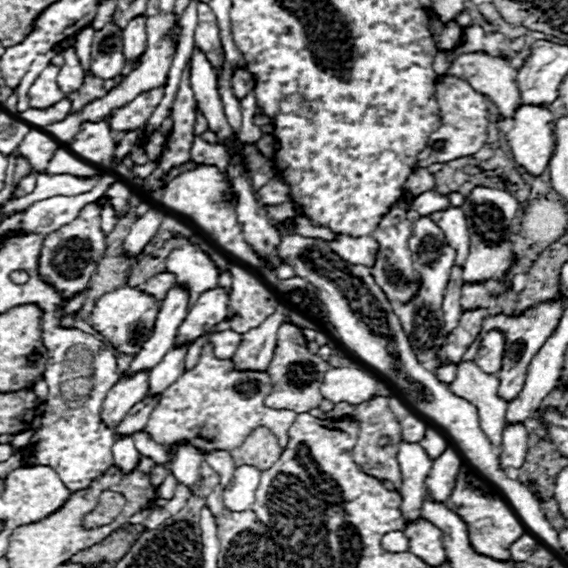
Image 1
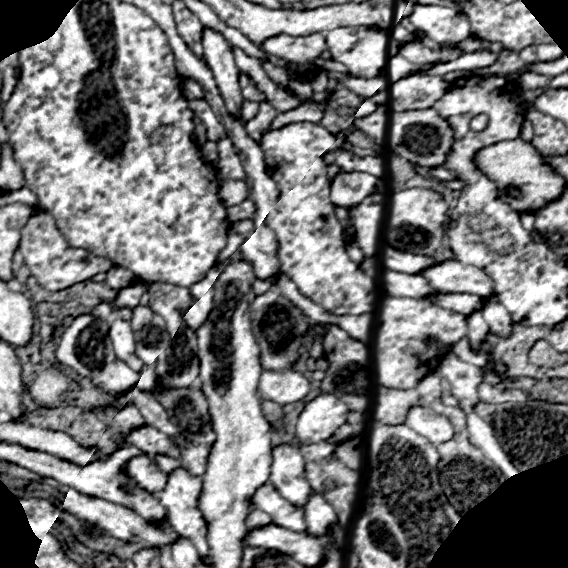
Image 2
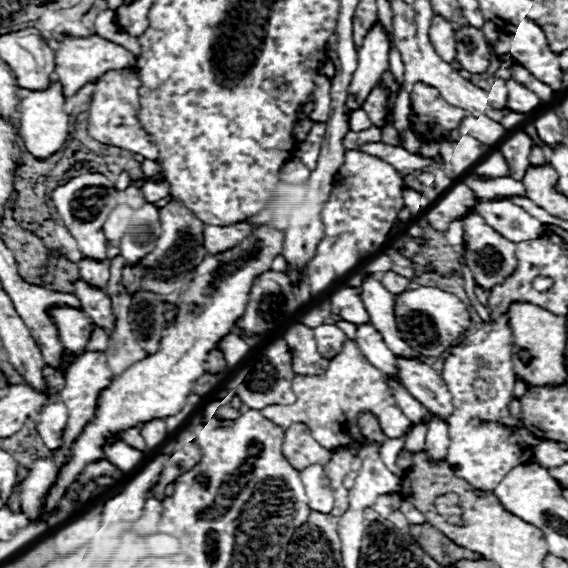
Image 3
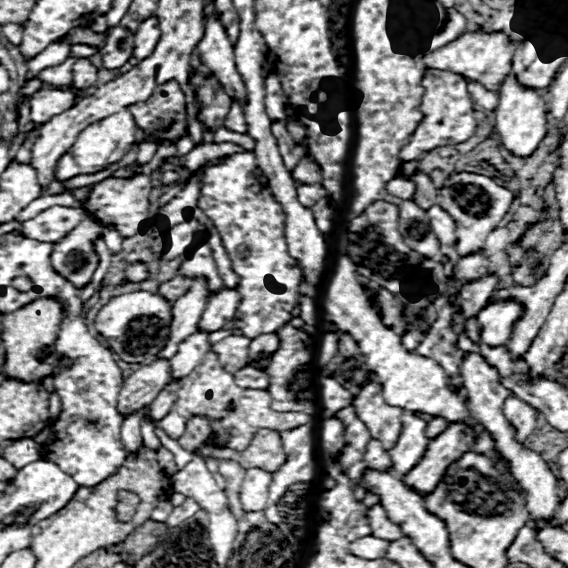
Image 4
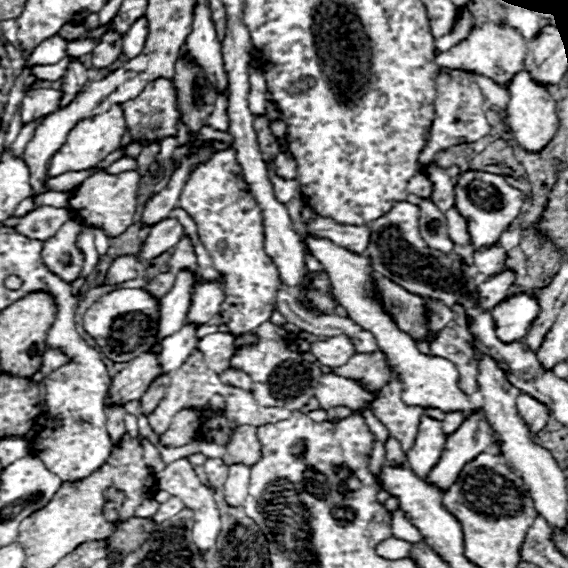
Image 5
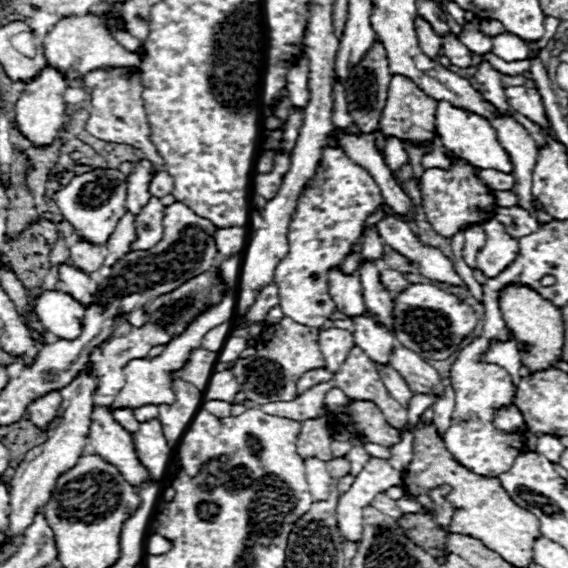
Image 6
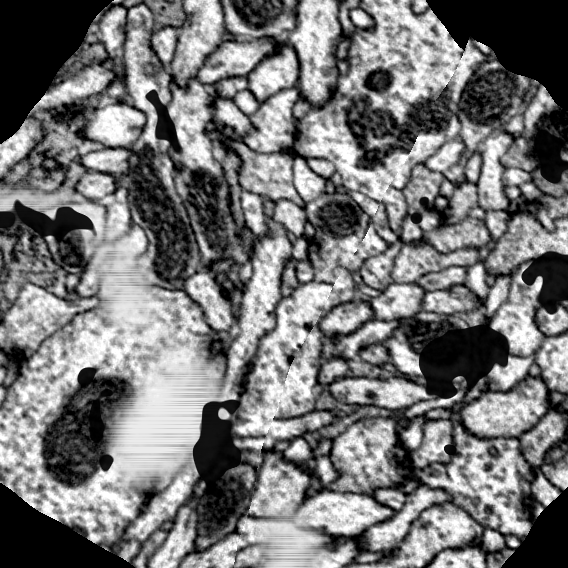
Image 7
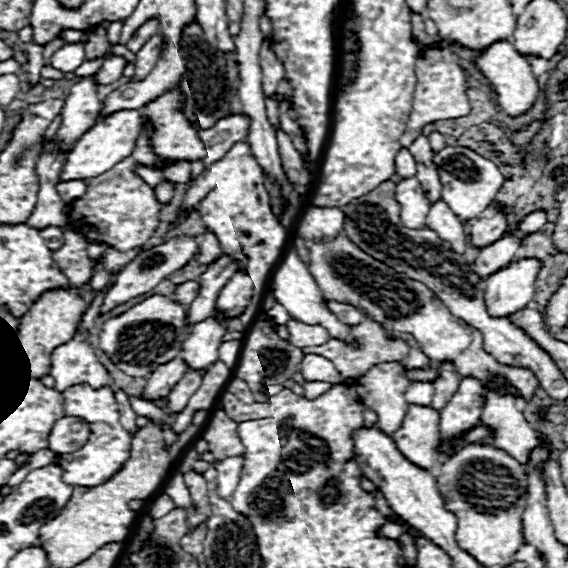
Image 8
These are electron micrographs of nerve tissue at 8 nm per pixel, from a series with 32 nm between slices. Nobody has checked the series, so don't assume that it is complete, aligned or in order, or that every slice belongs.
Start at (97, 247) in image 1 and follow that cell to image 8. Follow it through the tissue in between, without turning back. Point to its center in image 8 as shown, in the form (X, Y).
(73, 260)

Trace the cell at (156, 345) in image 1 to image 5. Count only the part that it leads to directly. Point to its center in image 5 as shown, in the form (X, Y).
(175, 306)

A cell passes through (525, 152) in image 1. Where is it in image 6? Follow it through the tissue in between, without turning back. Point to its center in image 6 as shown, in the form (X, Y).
(39, 112)

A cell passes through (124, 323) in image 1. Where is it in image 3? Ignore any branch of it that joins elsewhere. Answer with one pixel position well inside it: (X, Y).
(427, 317)

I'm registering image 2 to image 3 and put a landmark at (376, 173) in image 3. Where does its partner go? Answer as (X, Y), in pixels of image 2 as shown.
(297, 138)

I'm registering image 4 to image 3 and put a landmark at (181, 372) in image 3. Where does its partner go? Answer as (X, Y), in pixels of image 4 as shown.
(383, 368)

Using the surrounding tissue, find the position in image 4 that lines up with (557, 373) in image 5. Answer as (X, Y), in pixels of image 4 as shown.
(547, 372)

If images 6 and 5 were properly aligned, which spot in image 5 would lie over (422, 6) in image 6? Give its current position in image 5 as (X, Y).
(139, 7)

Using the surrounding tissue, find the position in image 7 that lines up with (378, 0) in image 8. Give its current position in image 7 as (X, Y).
(21, 424)

